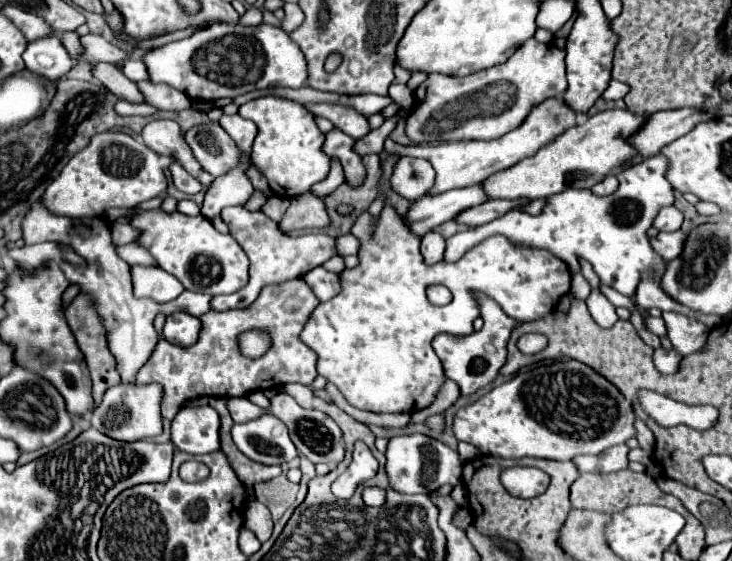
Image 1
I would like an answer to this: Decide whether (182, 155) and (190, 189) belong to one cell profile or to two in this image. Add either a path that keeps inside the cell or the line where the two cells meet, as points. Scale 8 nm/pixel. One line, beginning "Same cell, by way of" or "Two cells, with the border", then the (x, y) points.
Two cells, with the border (169, 160), (175, 160), (178, 166), (183, 167), (205, 189)

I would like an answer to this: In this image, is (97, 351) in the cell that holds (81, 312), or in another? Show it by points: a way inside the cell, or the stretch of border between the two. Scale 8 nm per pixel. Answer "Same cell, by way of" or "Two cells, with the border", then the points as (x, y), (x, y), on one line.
Same cell, by way of (88, 348)

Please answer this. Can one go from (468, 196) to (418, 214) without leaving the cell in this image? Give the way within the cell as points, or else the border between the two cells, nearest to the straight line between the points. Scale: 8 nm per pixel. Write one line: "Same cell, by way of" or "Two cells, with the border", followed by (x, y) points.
Same cell, by way of (419, 213)

